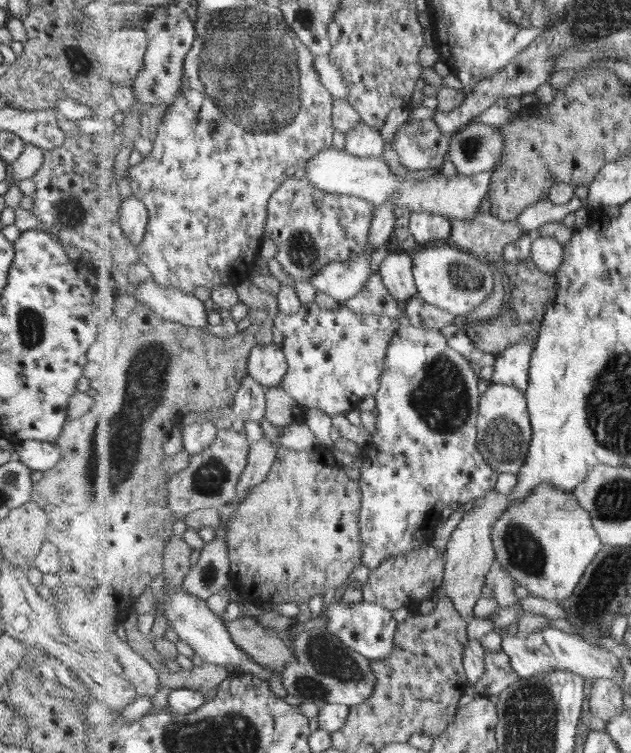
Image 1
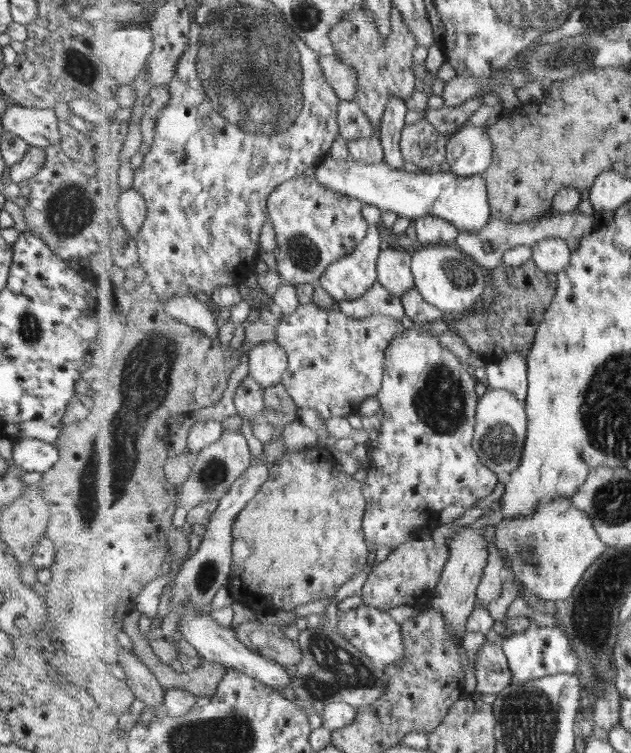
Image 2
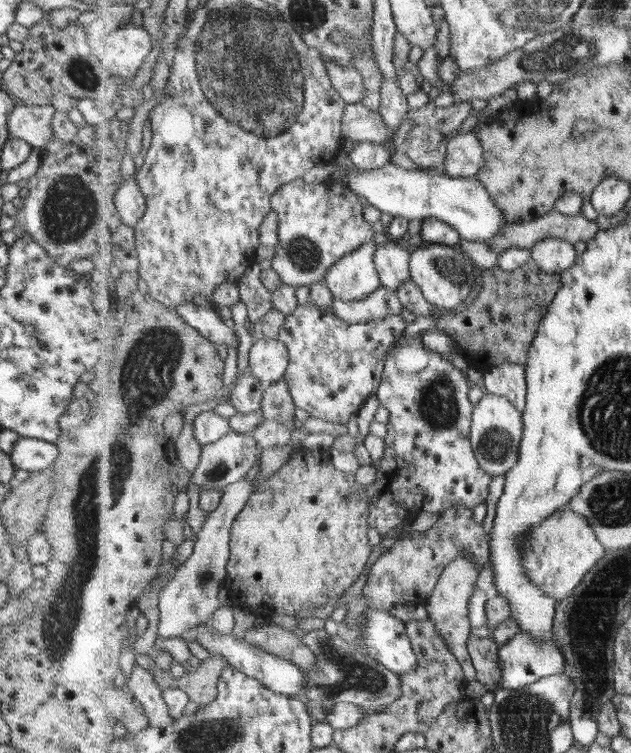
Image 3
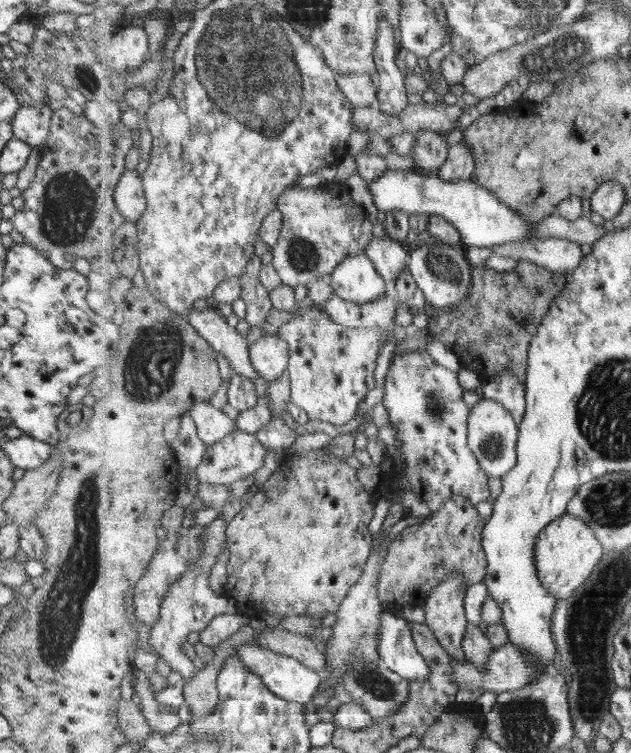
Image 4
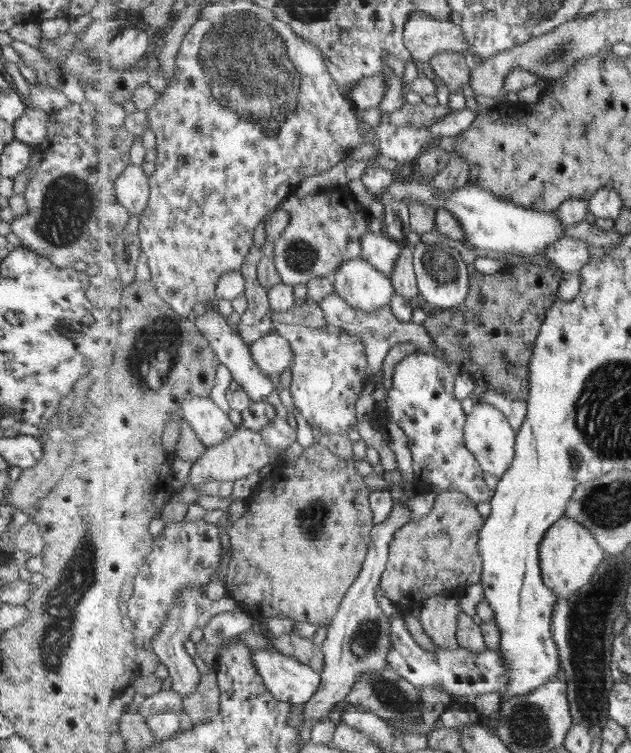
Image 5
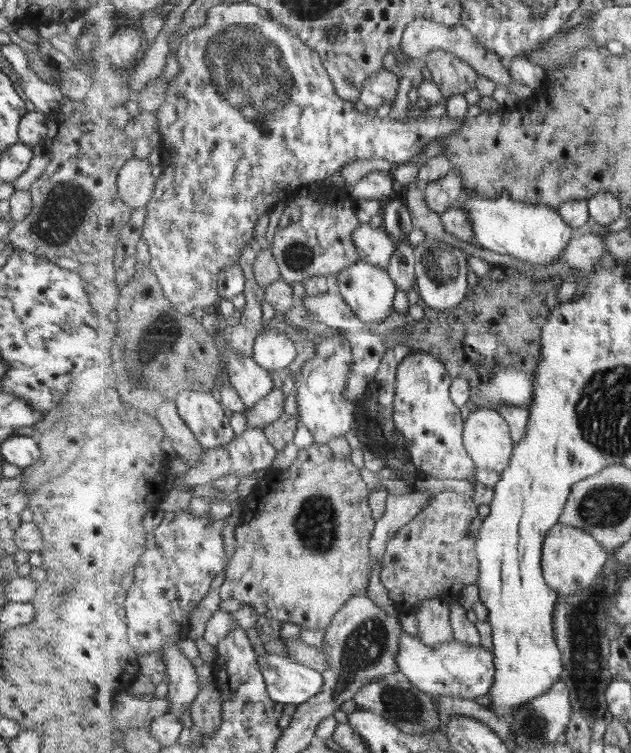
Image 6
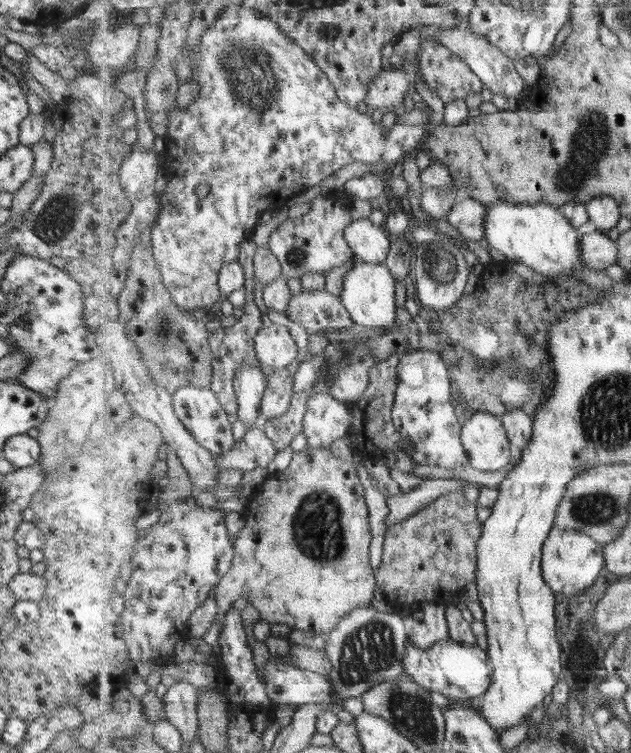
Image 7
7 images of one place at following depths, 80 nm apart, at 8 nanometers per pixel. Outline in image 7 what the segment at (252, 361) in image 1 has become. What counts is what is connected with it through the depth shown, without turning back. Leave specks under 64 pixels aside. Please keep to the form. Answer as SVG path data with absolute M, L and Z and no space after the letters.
M281 324L262 327L254 341L257 359L267 369L283 369L295 362L299 354L299 346L289 328Z

